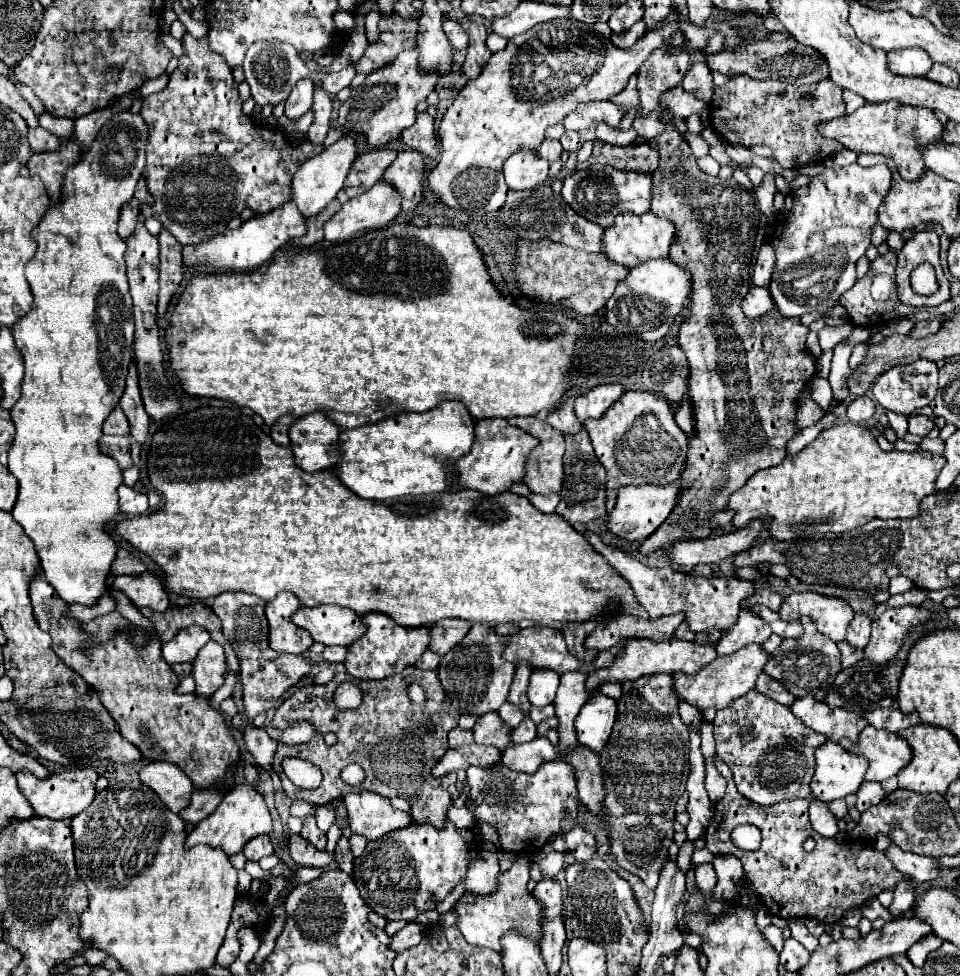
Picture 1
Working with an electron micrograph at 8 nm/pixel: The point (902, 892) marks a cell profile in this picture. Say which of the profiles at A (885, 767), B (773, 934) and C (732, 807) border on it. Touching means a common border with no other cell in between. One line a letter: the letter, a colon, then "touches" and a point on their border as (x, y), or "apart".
A: apart
B: apart
C: touches (899, 881)

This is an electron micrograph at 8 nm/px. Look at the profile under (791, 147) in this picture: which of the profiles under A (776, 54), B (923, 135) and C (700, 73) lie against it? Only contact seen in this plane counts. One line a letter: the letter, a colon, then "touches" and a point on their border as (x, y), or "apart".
A: touches (778, 79)
B: touches (831, 138)
C: touches (711, 93)

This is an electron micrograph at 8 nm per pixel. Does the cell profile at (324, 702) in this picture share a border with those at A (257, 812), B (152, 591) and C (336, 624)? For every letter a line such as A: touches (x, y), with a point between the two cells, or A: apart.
A: apart
B: apart
C: apart

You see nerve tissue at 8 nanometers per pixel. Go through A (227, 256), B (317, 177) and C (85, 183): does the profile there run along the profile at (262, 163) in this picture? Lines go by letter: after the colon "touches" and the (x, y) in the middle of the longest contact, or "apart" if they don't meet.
A: touches (206, 241)
B: touches (292, 177)
C: touches (147, 141)

